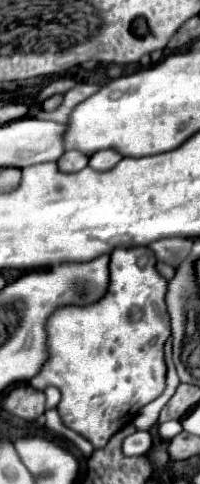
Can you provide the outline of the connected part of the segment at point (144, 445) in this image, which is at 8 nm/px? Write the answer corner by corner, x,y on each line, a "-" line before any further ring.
136,431
122,441
124,455
146,455
152,447
152,435
144,431

